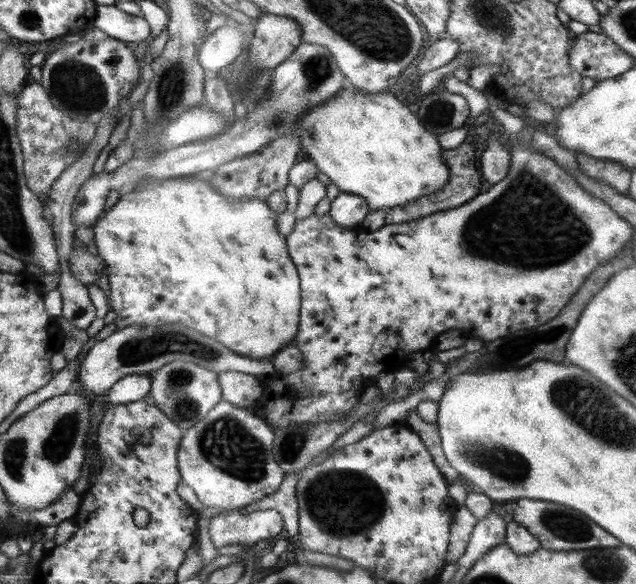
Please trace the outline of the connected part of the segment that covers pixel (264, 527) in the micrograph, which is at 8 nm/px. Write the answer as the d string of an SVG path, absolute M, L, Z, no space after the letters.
M241 510L222 513L210 519L209 533L215 548L228 544L252 547L259 540L279 537L284 532L280 514L262 510L251 514Z

